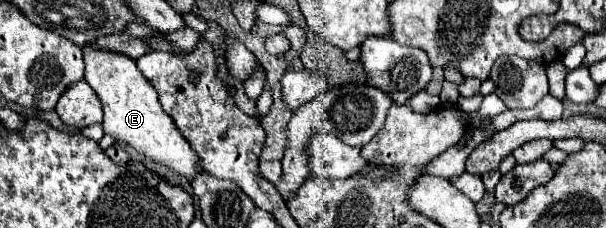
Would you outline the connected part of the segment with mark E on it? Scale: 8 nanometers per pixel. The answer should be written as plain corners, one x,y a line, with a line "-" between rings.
92,44
82,46
82,52
86,64
84,80
94,88
102,102
104,134
114,136
118,142
136,148
146,158
166,164
168,168
174,168
178,174
188,176
192,180
200,172
198,156
194,154
194,150
190,150
186,138
176,130
174,122
162,110
156,90
146,82
146,78
142,78
142,72
136,68
136,62
132,58
126,58
124,54
106,52

